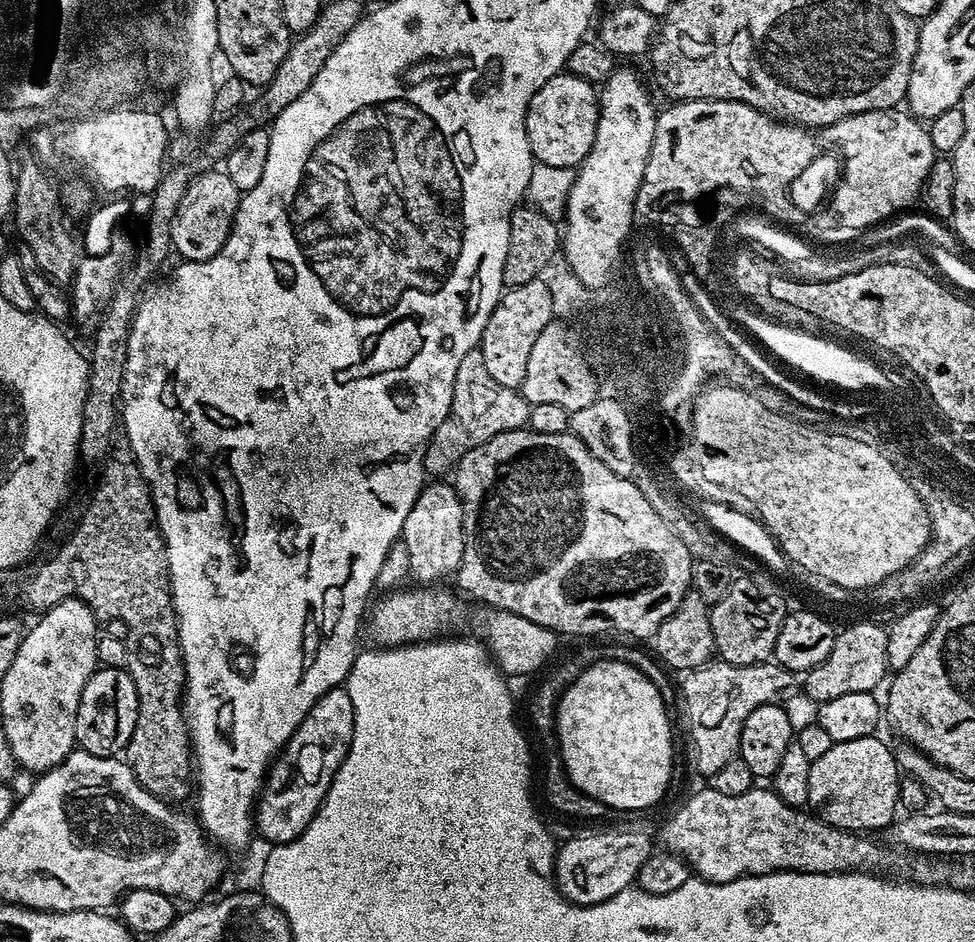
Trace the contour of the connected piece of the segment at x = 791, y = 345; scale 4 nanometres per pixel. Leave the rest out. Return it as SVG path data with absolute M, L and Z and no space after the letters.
M742 302L740 304L742 305L739 308L731 310L731 318L740 324L744 328L742 330L748 333L761 347L764 347L766 350L768 348L790 367L806 374L807 379L813 381L816 378L822 378L822 380L836 382L840 386L854 386L854 388L860 388L860 386L882 386L882 390L888 392L888 388L884 388L884 386L888 386L886 378L878 370L874 370L870 364L856 360L854 356L850 356L848 352L842 352L840 348L836 348L832 344L826 344L826 342L820 342L820 340L814 340L814 338L808 338L808 336L802 336L802 334L794 334L794 332L789 332L789 330L766 326L764 324L765 315L752 312L747 307L749 306L747 303Z

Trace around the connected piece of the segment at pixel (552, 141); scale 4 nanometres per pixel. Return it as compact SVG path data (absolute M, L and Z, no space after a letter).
M571 74L550 78L550 82L546 82L542 90L534 94L534 98L530 98L530 106L526 110L526 138L530 142L533 161L550 167L575 169L584 161L586 154L590 154L594 146L599 117L600 97L591 81Z

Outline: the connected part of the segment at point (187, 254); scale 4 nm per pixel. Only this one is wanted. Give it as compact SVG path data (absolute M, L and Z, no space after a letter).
M224 170L204 172L193 180L178 203L172 230L172 247L185 261L209 260L222 250L232 232L241 195Z

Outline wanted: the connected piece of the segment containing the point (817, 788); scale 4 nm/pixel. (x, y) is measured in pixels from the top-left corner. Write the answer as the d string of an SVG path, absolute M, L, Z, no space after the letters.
M873 734L866 738L854 738L850 742L833 742L830 750L822 754L822 758L812 761L807 807L824 823L857 834L870 834L874 828L883 830L892 823L897 815L896 803L900 800L902 773L896 765L895 751L891 747L887 748L878 737L879 735Z

